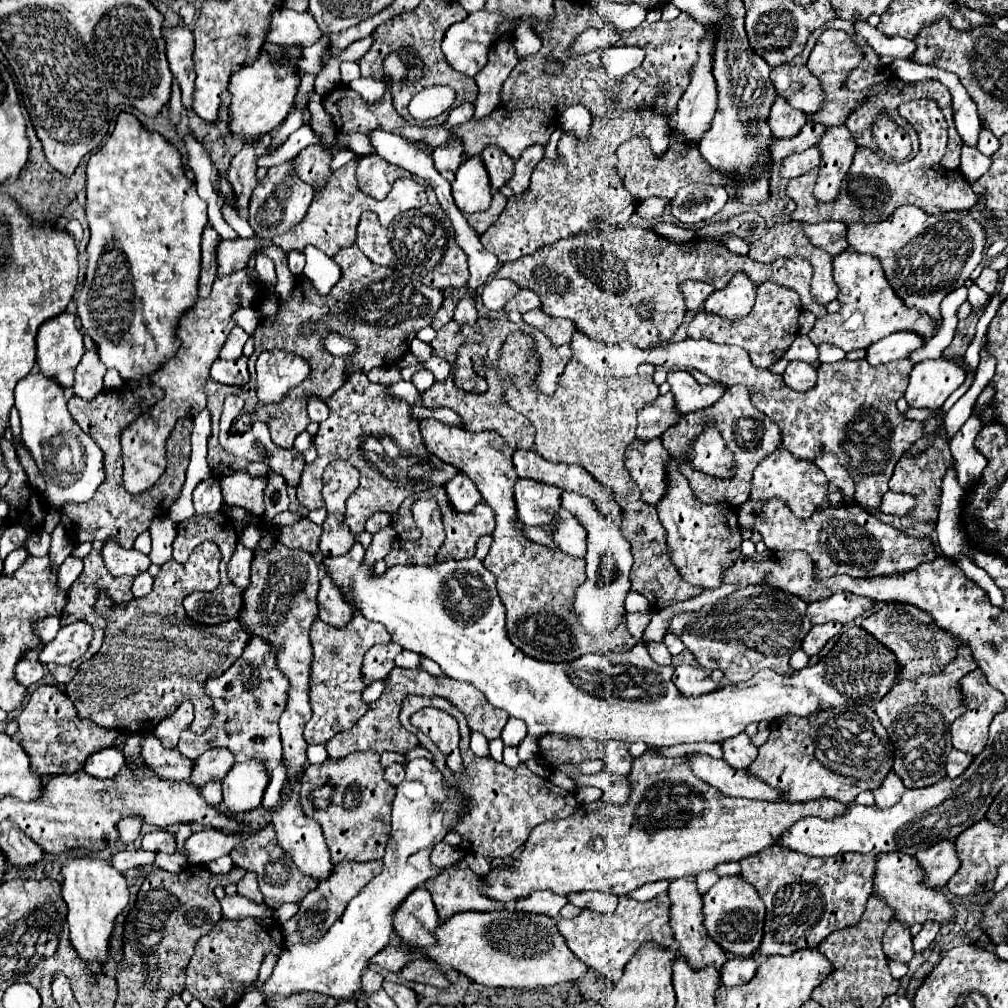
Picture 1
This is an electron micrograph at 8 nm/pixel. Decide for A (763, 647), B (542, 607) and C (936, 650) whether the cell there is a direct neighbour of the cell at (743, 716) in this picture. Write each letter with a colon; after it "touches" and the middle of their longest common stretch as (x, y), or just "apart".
A: touches (757, 672)
B: touches (507, 630)
C: touches (886, 646)

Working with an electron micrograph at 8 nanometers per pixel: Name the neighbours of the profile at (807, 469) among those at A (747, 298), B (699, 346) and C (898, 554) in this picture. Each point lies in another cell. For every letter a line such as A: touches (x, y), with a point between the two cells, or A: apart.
A: apart
B: touches (796, 456)
C: touches (787, 507)

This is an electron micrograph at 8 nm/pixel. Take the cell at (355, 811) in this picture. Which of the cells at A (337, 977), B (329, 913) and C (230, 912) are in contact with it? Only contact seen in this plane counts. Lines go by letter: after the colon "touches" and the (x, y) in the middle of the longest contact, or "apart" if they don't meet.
A: touches (386, 845)
B: touches (358, 862)
C: apart

